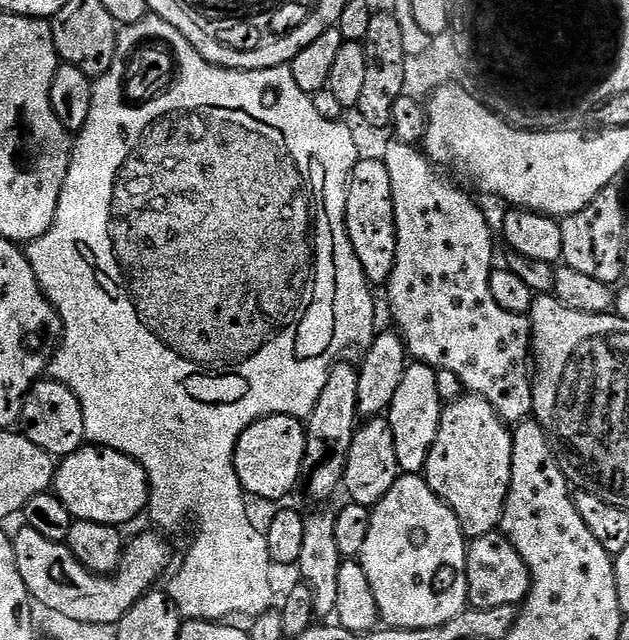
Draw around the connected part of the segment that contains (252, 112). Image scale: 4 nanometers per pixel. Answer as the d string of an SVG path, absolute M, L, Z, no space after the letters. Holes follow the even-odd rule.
M149 16L143 18L141 22L136 22L133 26L123 27L117 33L114 60L110 64L108 71L101 78L93 81L90 116L86 116L86 124L78 131L74 138L72 163L68 169L66 180L62 184L62 196L58 200L58 212L54 216L54 224L50 224L48 231L42 236L38 236L38 240L27 243L26 253L30 268L34 268L34 276L42 288L44 297L48 298L53 308L60 313L60 319L64 325L64 333L60 339L60 345L57 346L50 363L50 378L53 382L66 384L66 388L70 388L70 392L74 392L74 396L78 396L78 404L82 404L82 424L86 424L85 439L93 446L105 446L106 448L114 448L123 454L129 454L135 462L142 464L142 468L148 474L148 504L152 509L152 518L161 526L161 528L159 527L161 531L176 530L187 518L193 518L196 521L196 539L189 544L188 555L185 556L184 563L177 568L176 575L172 579L170 579L171 577L167 579L167 582L169 582L168 586L166 585L166 593L171 596L172 603L178 608L181 619L201 618L207 622L219 622L221 620L235 619L232 618L235 614L248 614L247 616L264 614L273 605L272 570L274 571L274 563L270 560L270 552L266 548L264 530L261 527L256 527L252 523L251 516L248 515L249 499L244 493L242 484L238 480L238 472L234 468L236 445L242 436L242 432L246 432L246 428L250 428L250 424L254 424L259 418L265 418L271 414L291 414L301 420L307 420L311 413L314 412L315 405L318 404L318 398L321 396L322 390L326 385L328 373L341 355L343 355L340 353L343 350L350 349L351 346L367 348L378 333L378 325L376 326L376 302L372 299L374 290L369 283L368 277L364 275L362 264L358 264L358 256L350 244L350 236L344 223L346 220L348 184L352 177L352 169L355 168L357 161L358 157L354 139L350 134L349 128L344 125L343 121L333 120L318 113L318 108L314 108L311 97L306 92L302 92L302 88L298 88L298 83L292 75L291 65L266 68L265 70L227 70L224 66L215 66L206 61L192 47L190 40L186 40L186 36L182 36L182 32L178 32L178 28L170 28L170 24L166 24L166 20ZM146 36L164 37L168 42L171 41L172 45L176 46L182 60L182 80L176 85L173 93L156 98L153 103L145 104L143 108L128 108L126 104L122 104L120 77L123 75L123 63L133 48L134 43Z

